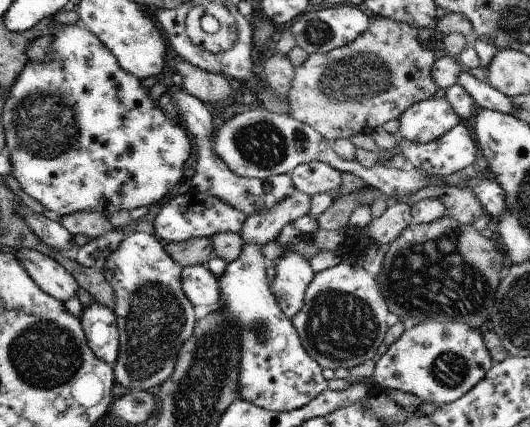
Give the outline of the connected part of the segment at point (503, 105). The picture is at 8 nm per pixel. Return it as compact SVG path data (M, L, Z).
M468 68L462 69L458 75L457 83L466 89L466 93L472 96L476 106L484 109L496 110L505 114L514 111L512 98L494 89L487 81L480 81L469 73Z

